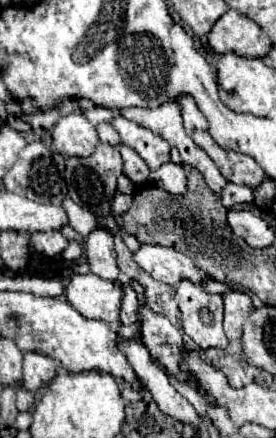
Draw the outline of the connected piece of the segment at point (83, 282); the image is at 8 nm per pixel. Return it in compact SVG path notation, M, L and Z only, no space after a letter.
M93 273L73 275L65 289L67 301L87 319L105 321L111 325L119 323L119 309L123 293L107 279Z

